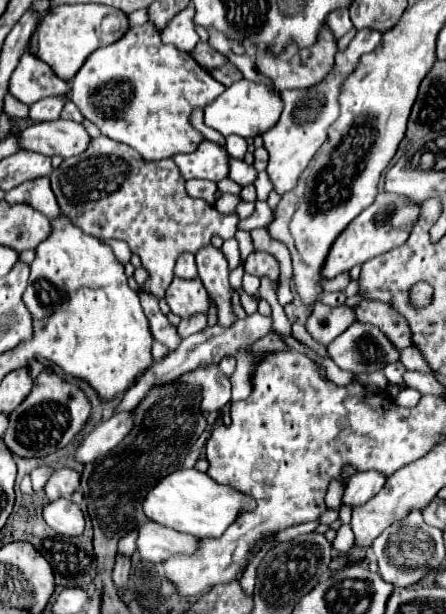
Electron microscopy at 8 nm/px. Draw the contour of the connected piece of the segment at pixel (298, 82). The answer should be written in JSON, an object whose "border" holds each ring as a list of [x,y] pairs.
{"border":[[[323,27],[319,33],[319,39],[315,45],[307,47],[307,49],[299,49],[295,45],[287,47],[287,51],[281,57],[271,57],[265,51],[257,53],[257,71],[267,75],[277,91],[285,91],[285,89],[309,89],[317,83],[321,83],[335,65],[335,55],[337,55],[337,41],[333,39],[329,27]]]}

